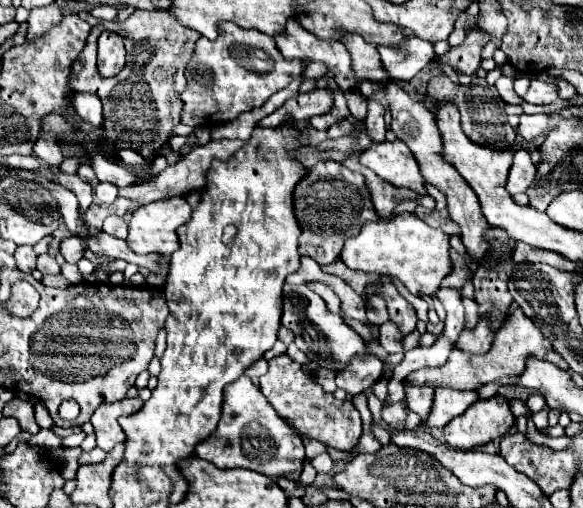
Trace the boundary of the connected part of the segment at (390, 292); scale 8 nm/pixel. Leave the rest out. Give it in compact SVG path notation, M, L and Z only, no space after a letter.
M383 277L379 287L377 287L377 295L381 295L387 303L387 311L389 311L389 319L399 327L399 331L403 335L415 331L417 325L417 315L415 309L409 301L405 301L399 291L395 289L395 285L391 283L389 277Z

